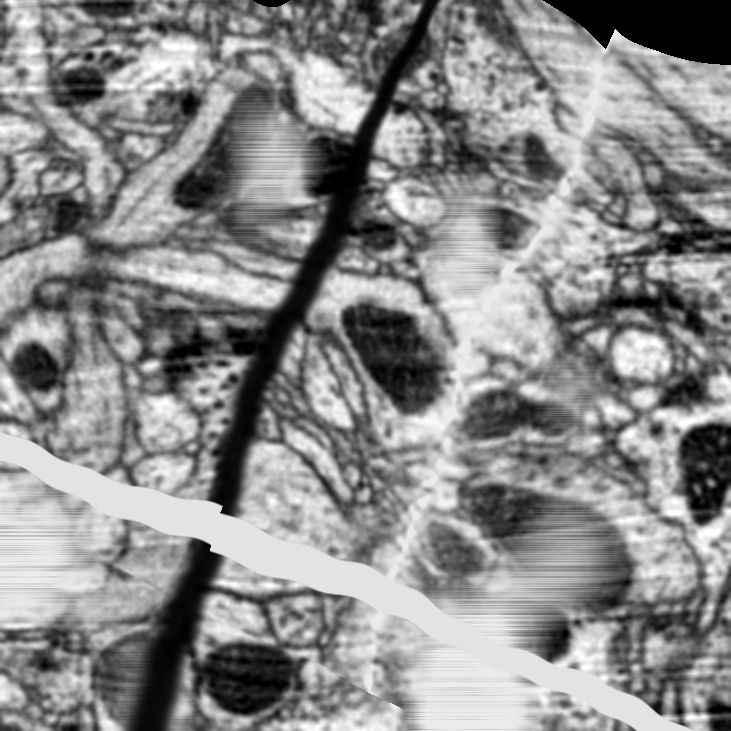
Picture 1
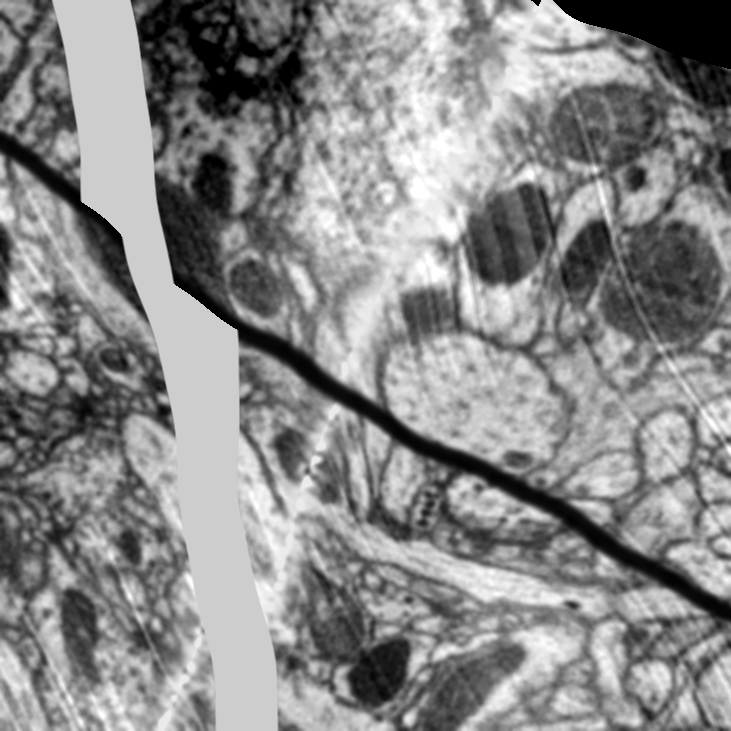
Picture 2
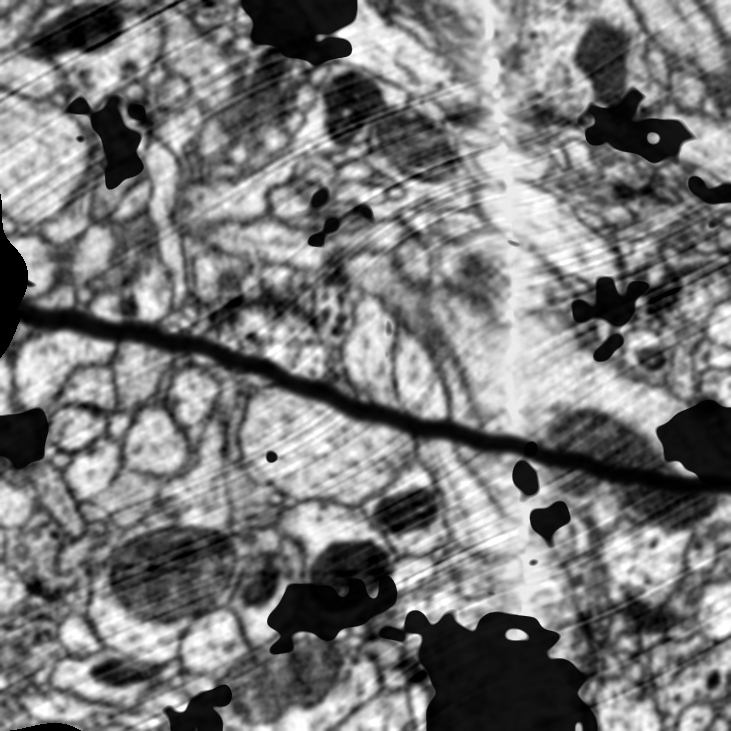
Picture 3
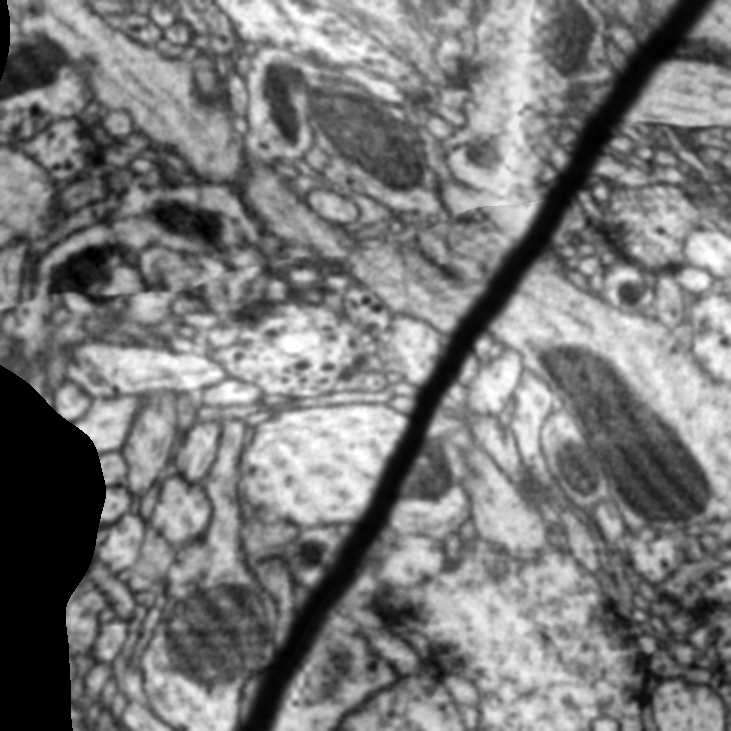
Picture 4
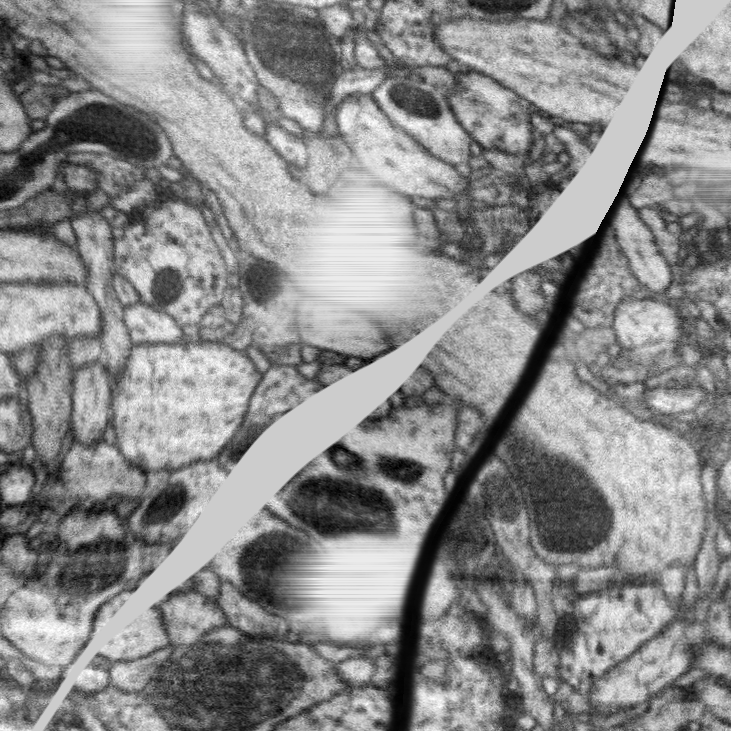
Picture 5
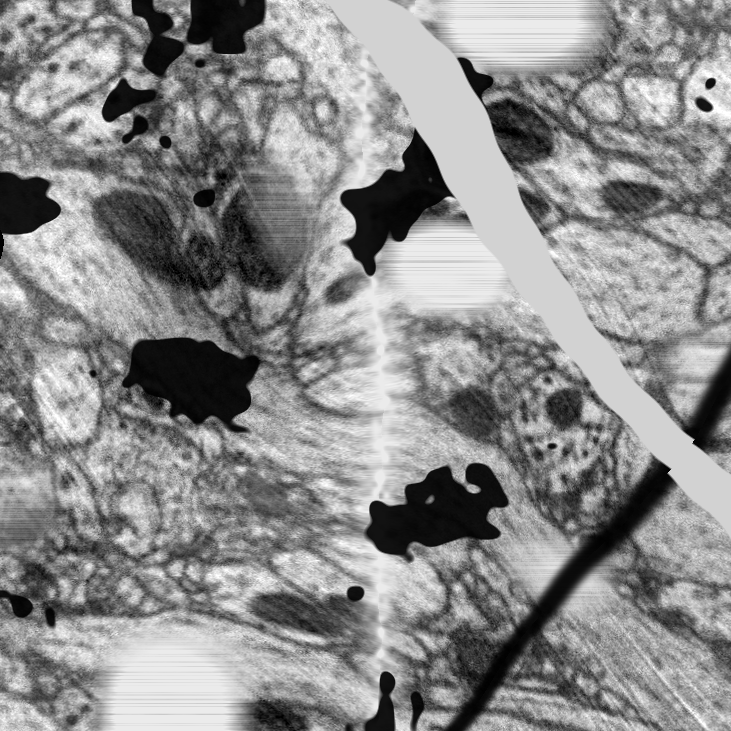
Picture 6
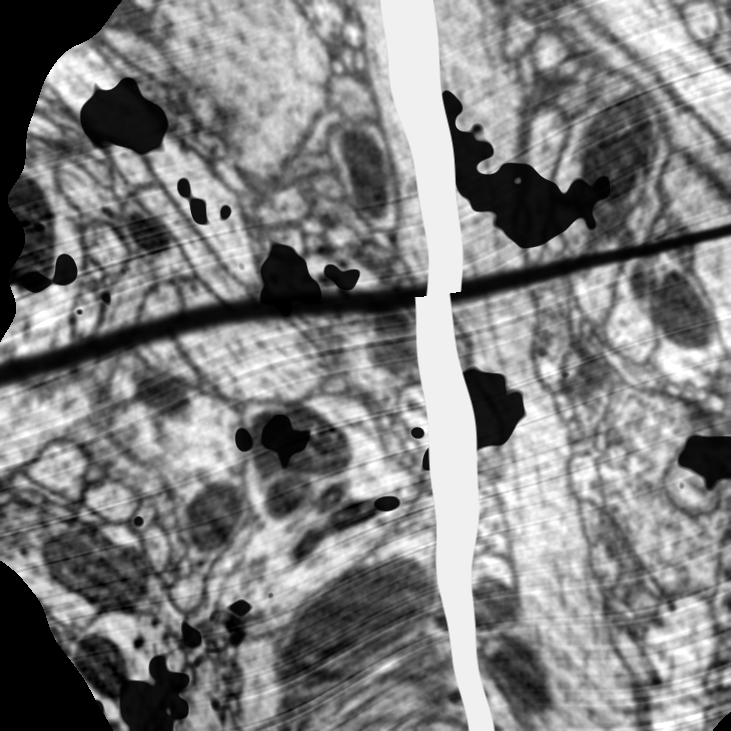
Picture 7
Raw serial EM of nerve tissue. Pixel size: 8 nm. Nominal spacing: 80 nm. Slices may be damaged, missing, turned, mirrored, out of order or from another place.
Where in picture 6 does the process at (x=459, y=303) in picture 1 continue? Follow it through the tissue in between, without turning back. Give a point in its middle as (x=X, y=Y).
(x=413, y=584)

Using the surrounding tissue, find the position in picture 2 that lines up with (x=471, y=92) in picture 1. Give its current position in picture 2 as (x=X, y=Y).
(x=121, y=713)

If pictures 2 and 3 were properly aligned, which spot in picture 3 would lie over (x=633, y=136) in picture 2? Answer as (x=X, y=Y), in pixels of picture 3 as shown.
(x=251, y=680)

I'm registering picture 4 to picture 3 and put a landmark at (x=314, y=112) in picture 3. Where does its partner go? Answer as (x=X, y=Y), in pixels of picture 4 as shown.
(x=252, y=107)

